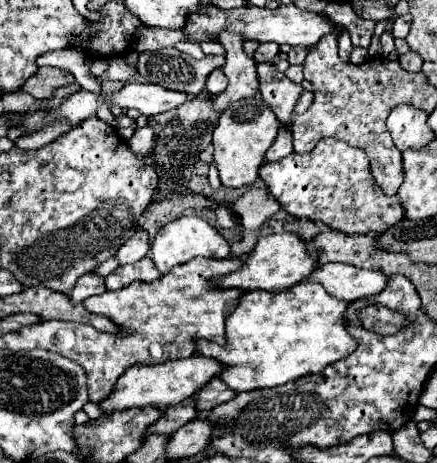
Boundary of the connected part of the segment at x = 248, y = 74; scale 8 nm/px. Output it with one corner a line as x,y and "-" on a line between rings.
223,32
219,36
219,42
227,50
225,54
225,66
223,72
229,78
229,86
221,94
209,94
209,100
213,102
215,112
225,112
233,102
243,98
253,98
259,92
259,80
255,72
253,60
249,60
243,52
243,40
237,34

